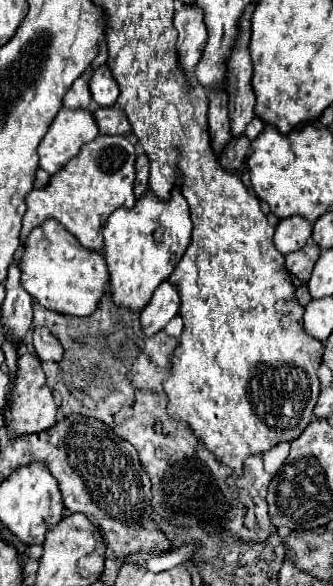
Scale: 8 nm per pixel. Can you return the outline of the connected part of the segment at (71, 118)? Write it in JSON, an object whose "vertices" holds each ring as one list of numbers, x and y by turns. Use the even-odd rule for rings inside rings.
{"vertices":[[61,109,49,125,47,135,39,143,39,167,53,175,73,159,83,143,89,143,99,135,95,119,89,111]]}

